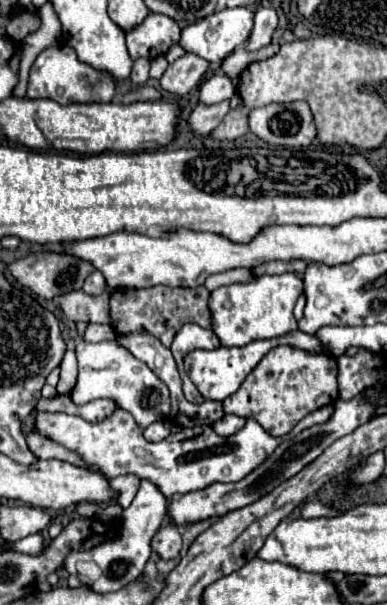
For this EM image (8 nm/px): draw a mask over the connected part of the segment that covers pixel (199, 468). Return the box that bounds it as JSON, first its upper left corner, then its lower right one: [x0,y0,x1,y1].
[34,405,334,499]

